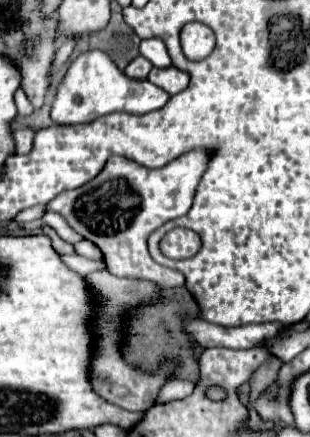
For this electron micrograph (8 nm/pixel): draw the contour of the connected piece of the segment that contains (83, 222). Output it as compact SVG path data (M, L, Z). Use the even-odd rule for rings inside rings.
M192 150L158 170L144 168L124 156L112 156L94 180L84 188L58 194L46 204L46 212L62 214L72 230L94 242L102 250L110 274L118 278L148 280L156 282L156 286L164 286L164 290L176 290L184 286L184 276L178 270L156 264L148 254L146 240L156 228L190 210L206 162L206 150Z

